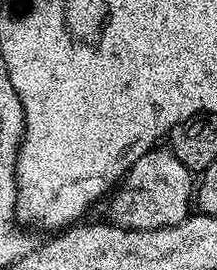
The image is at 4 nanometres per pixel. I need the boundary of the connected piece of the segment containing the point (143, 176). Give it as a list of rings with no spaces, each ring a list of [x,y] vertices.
[[[155,147],[136,159],[136,163],[113,190],[109,198],[113,224],[124,229],[159,229],[175,225],[191,216],[195,193],[196,181],[190,169],[184,167],[184,163],[180,163],[169,148]]]

